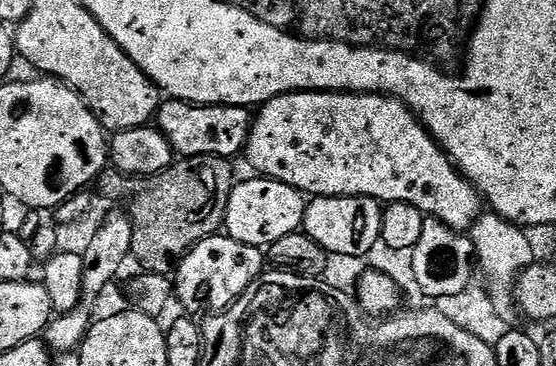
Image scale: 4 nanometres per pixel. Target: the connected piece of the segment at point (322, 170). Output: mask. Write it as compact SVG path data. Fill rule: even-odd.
M299 90L296 94L282 94L273 100L264 102L258 107L251 124L251 135L247 141L245 159L252 166L256 175L272 178L278 182L289 184L304 196L318 196L332 198L333 196L357 196L358 198L376 198L381 204L389 202L408 202L417 207L427 218L440 218L449 228L460 232L470 231L480 218L485 203L478 190L462 177L455 168L454 162L447 157L447 153L440 148L435 137L427 131L427 127L416 118L415 113L394 96L386 94L349 94L342 90Z

